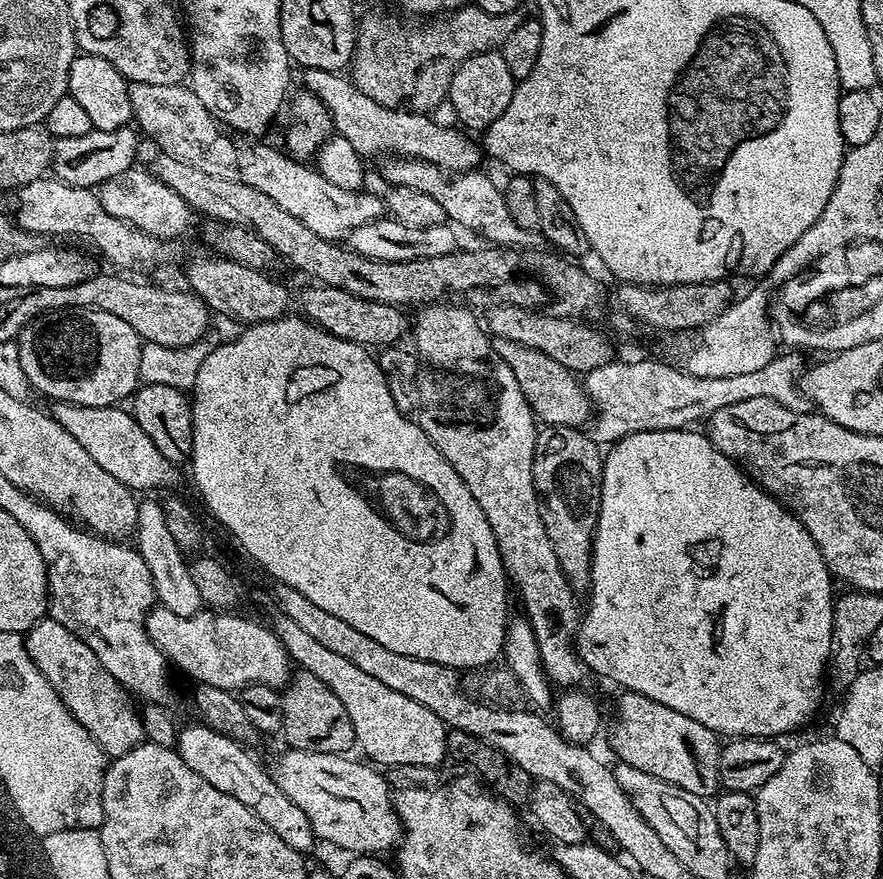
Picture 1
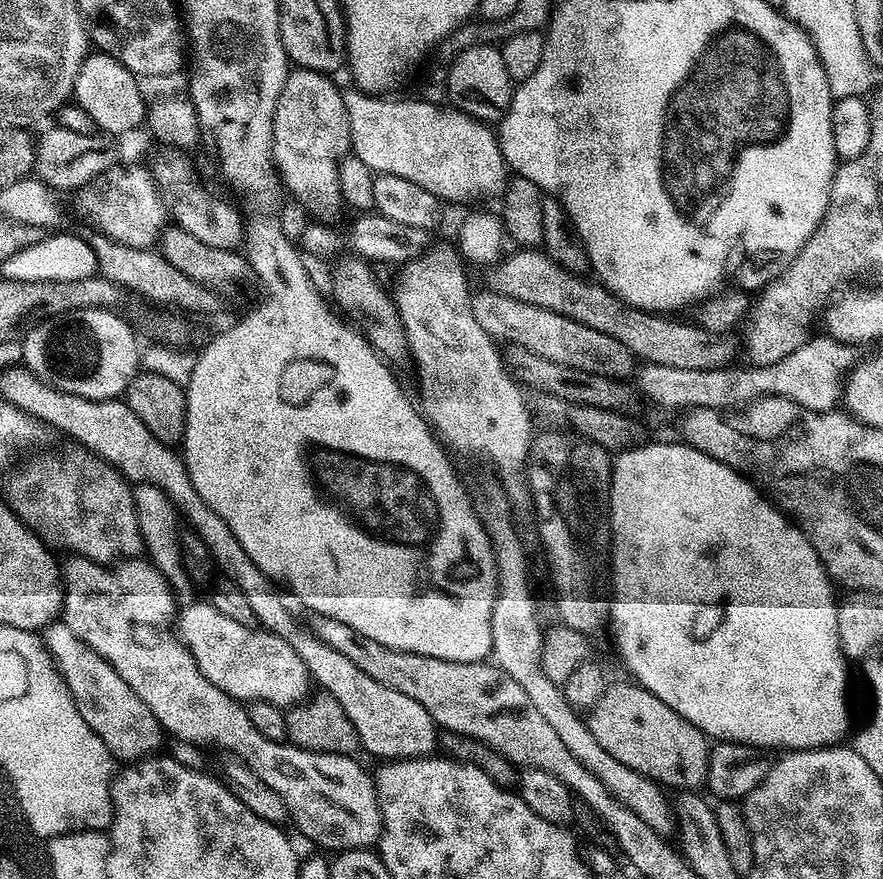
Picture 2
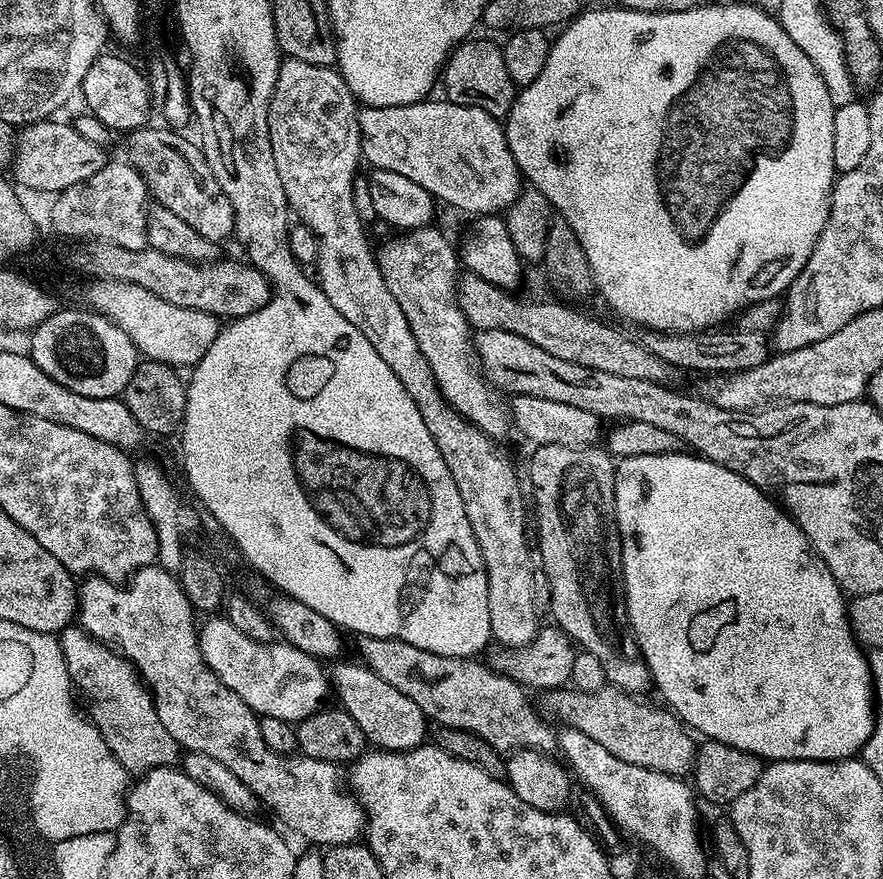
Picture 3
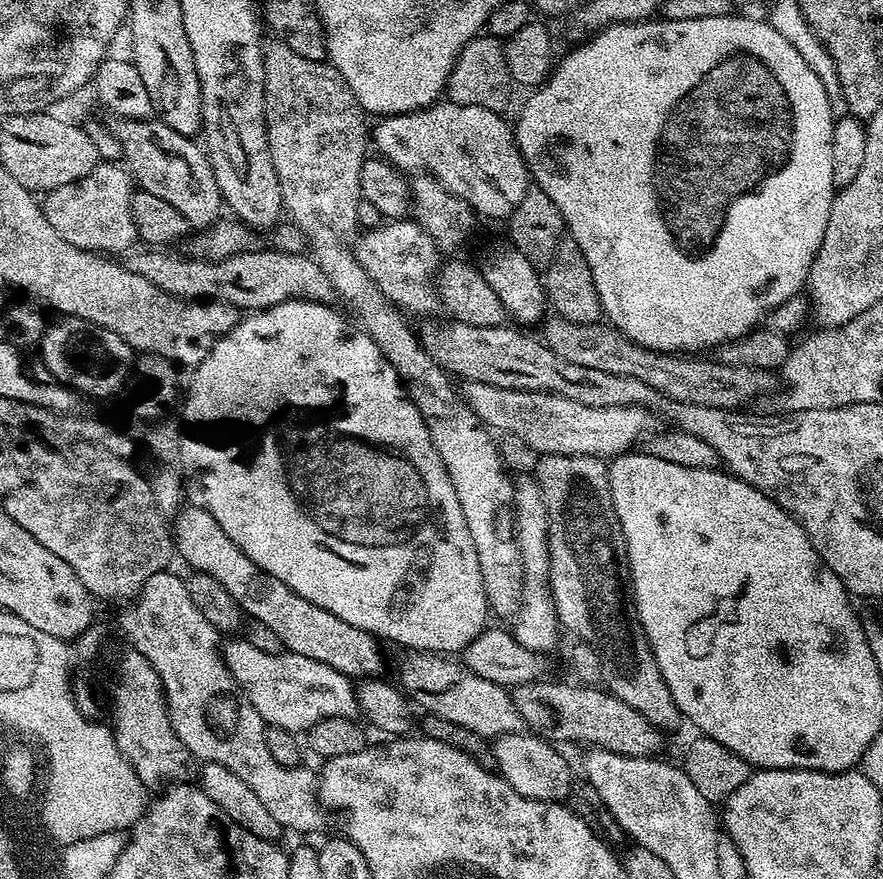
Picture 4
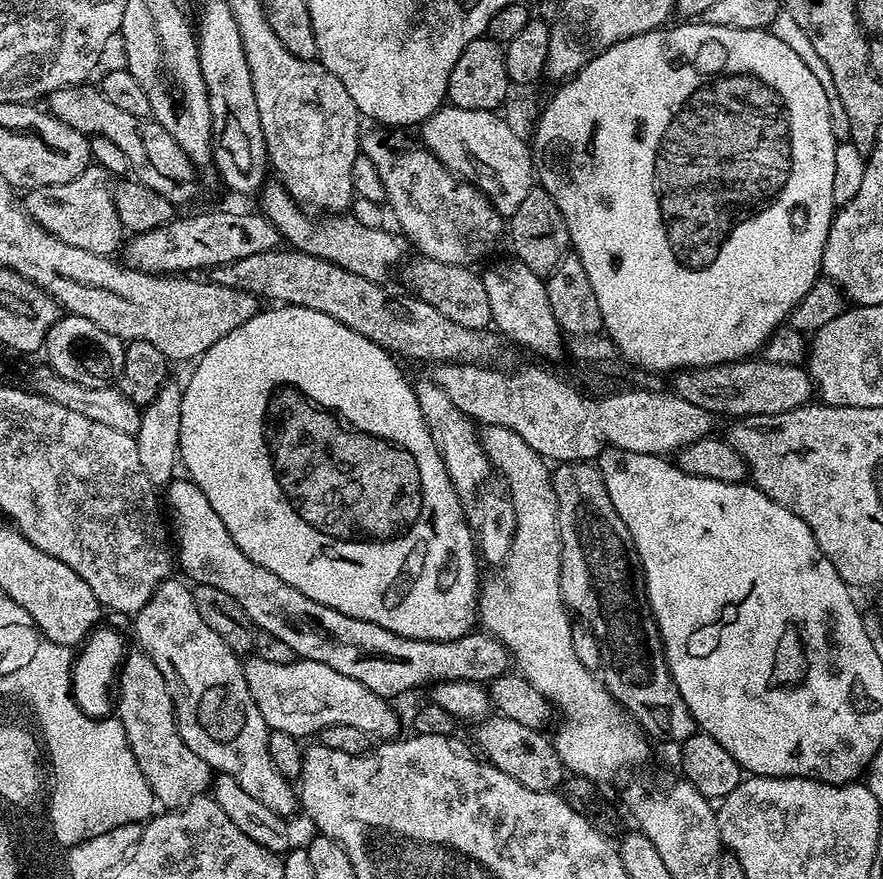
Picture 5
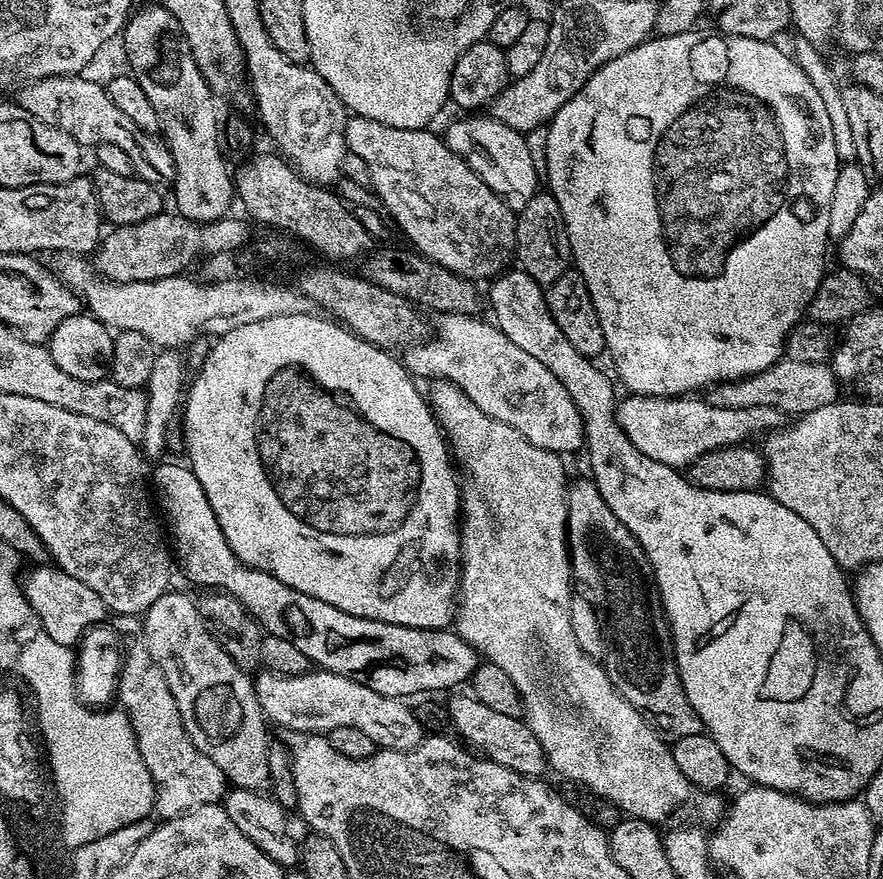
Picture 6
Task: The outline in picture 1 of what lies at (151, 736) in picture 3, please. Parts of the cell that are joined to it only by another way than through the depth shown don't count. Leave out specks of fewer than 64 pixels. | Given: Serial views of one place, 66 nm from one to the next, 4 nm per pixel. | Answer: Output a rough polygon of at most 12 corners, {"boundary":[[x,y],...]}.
{"boundary":[[62,622],[26,633],[34,666],[105,757],[145,743],[127,688]]}

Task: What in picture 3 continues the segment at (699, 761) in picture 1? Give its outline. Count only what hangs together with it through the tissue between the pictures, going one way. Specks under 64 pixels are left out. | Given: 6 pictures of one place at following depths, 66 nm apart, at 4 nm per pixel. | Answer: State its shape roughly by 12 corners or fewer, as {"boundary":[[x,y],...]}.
{"boundary":[[621,688],[538,700],[614,758],[684,778],[697,745],[667,707]]}

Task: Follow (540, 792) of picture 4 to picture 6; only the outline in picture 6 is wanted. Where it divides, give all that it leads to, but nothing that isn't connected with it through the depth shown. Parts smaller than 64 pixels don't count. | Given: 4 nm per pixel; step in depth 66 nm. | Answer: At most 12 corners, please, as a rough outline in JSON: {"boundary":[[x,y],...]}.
{"boundary":[[464,690],[446,707],[469,749],[523,776],[548,759],[520,716],[498,714]]}

